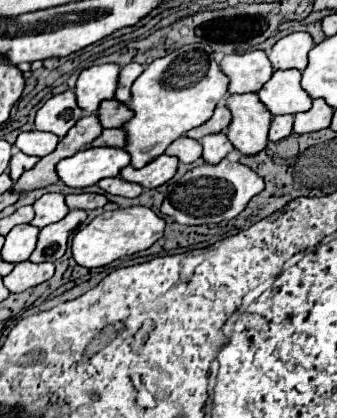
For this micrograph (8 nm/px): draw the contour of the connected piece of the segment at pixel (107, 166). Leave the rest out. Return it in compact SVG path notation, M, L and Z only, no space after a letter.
M88 148L64 158L56 166L56 174L68 188L88 188L98 184L102 178L118 176L128 164L130 156L120 148Z

